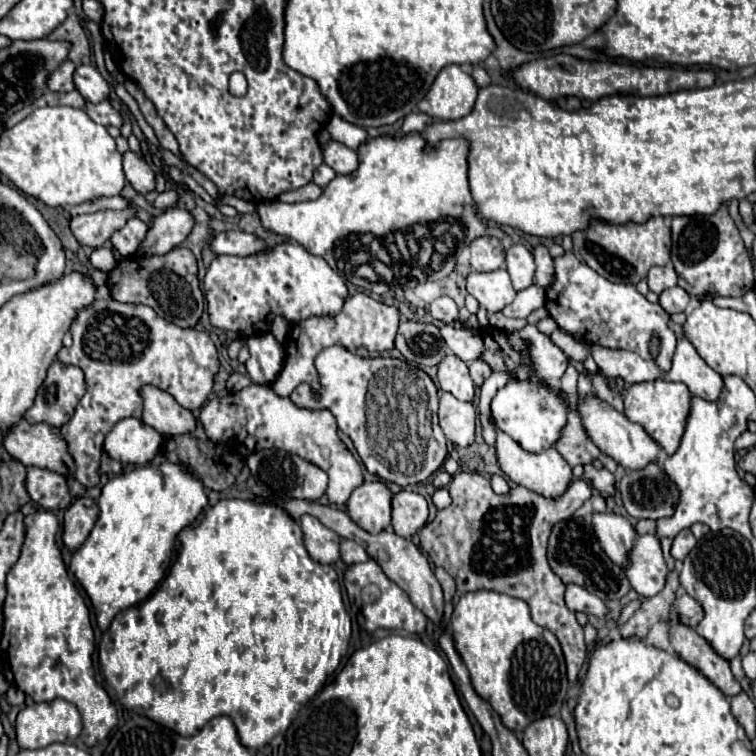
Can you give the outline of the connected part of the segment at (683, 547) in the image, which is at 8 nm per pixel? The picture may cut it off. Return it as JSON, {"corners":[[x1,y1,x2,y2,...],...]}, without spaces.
{"corners":[[687,528,687,530,681,530,675,538,673,538,673,544,671,544,671,556,675,558,675,560,683,560,689,552,691,552,691,548,695,546,695,536,691,534,691,530]]}

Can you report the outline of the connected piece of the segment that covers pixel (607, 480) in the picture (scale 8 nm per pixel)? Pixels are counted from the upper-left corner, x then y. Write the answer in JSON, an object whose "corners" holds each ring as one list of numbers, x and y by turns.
{"corners":[[585,464,585,480,607,500,615,496,615,478,613,474,599,464]]}

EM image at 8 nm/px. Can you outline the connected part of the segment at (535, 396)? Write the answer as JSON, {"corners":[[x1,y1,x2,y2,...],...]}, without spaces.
{"corners":[[509,382,493,396,491,414,497,428,519,442,523,450,541,452,561,438,561,430,567,424,567,400,561,396,561,390,549,386,547,382]]}

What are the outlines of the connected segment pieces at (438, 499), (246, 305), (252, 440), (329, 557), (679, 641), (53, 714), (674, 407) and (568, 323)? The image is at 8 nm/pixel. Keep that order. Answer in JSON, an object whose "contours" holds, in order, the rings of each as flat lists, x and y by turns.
{"contours":[[[439,488,439,490,435,490,435,494,433,494,433,504,437,506,437,510,443,510,443,508,447,508,447,506,451,504,451,496,449,496,449,492,447,492,445,488]],[[291,240,275,244,273,248,251,256,215,256,203,278,203,288,211,326,221,328,225,332,233,332,239,338,269,332,271,330,269,324,273,322,275,316,283,316,291,324,307,320,311,316,333,318,343,308,343,302,347,298,347,286,343,278,335,270,331,270,321,256,309,254,301,244]],[[251,384,237,394,213,398,201,408,199,422,203,424,207,438,213,442,239,440,249,450,277,448,291,454,299,454,303,460,319,466,329,474,327,496,331,504,345,504,351,492,363,484,363,472,359,462,337,434,335,416,329,410,299,408,291,398,277,396,271,386]],[[305,514,301,518,301,528,305,534,305,546,311,558,319,564,335,564,339,560,339,542,341,538,323,526,315,516]],[[673,620,673,622,675,622,675,626,671,628,671,644,673,644,675,652,679,654,679,658,683,658,693,668,697,668,727,698,737,696,741,692,741,686,735,680,735,676,731,674,729,662,725,658,721,658,709,646,707,640,699,638,699,634,695,634,695,630,679,624,677,620]],[[61,698,25,706,15,720,17,742,21,748,37,750,53,742,75,742,81,734,77,708]],[[653,380,653,382,639,382,631,384,623,392,625,416,631,422,637,422,645,428,645,432,667,452,673,454,679,448,681,436,685,432,685,422,691,410,693,394,681,382,667,382,667,380]],[[571,252,555,258,555,280,547,290,547,310,561,330,577,336,579,340,601,344,607,348,623,348,637,352,641,358,651,360,649,342,653,336,661,338,659,354,653,362,663,370,671,370,671,358,675,352,675,334,669,330,669,314,651,304,633,284,613,284,595,274,587,264,579,262]]]}

